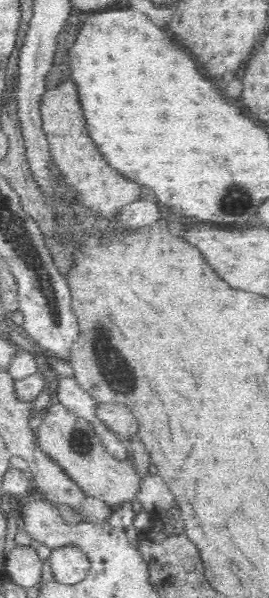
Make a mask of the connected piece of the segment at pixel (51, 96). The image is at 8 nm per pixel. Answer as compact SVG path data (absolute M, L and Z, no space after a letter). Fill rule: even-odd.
M74 79L59 84L57 88L47 90L41 100L42 128L49 142L49 152L52 162L78 186L78 194L82 194L80 201L86 202L86 207L92 207L103 218L117 214L123 206L140 198L140 184L124 178L116 168L112 168L102 152L98 150L96 142L90 138L86 128L84 110L78 96L78 86ZM86 194L86 196L84 196Z

